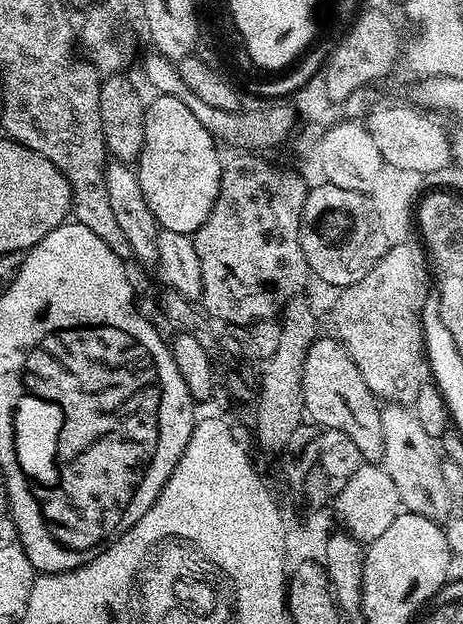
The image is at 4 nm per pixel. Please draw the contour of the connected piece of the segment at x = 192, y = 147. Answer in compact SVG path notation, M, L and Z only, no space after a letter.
M158 94L154 99L154 103L150 102L145 109L145 136L143 137L143 149L141 150L141 158L138 159L135 164L135 170L139 177L139 185L143 185L143 197L147 197L147 206L151 208L151 213L155 213L155 221L160 230L170 230L172 232L192 236L203 225L203 221L207 221L207 217L215 205L217 194L221 188L223 159L220 159L220 157L217 156L217 151L213 148L213 146L215 146L215 140L212 133L208 132L207 129L199 123L198 118L196 118L194 114L187 109L187 106L183 105L178 98Z

